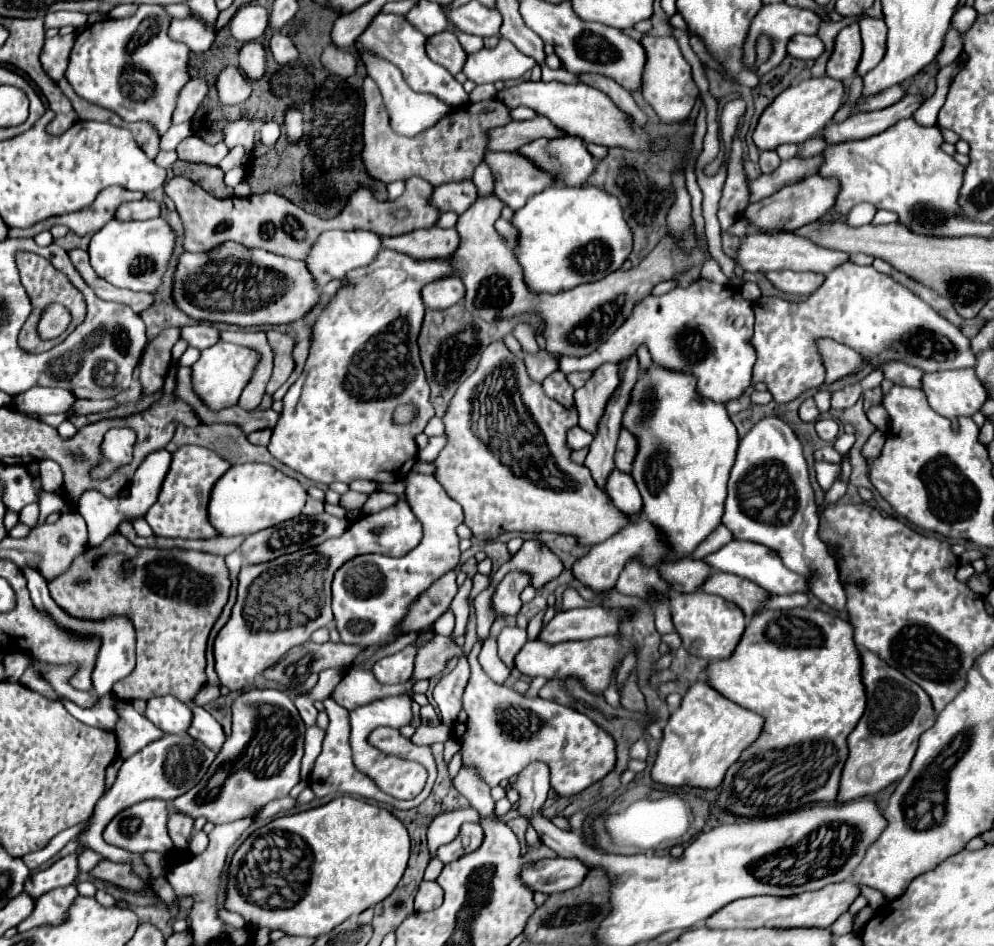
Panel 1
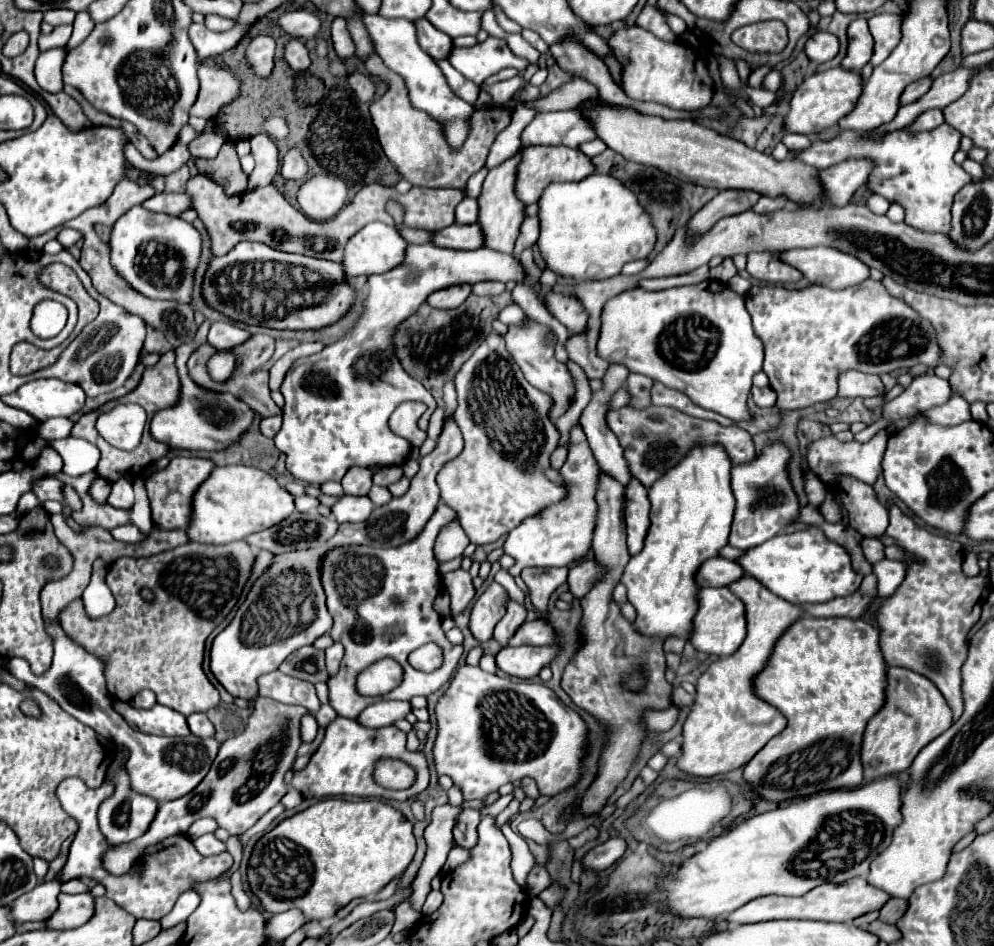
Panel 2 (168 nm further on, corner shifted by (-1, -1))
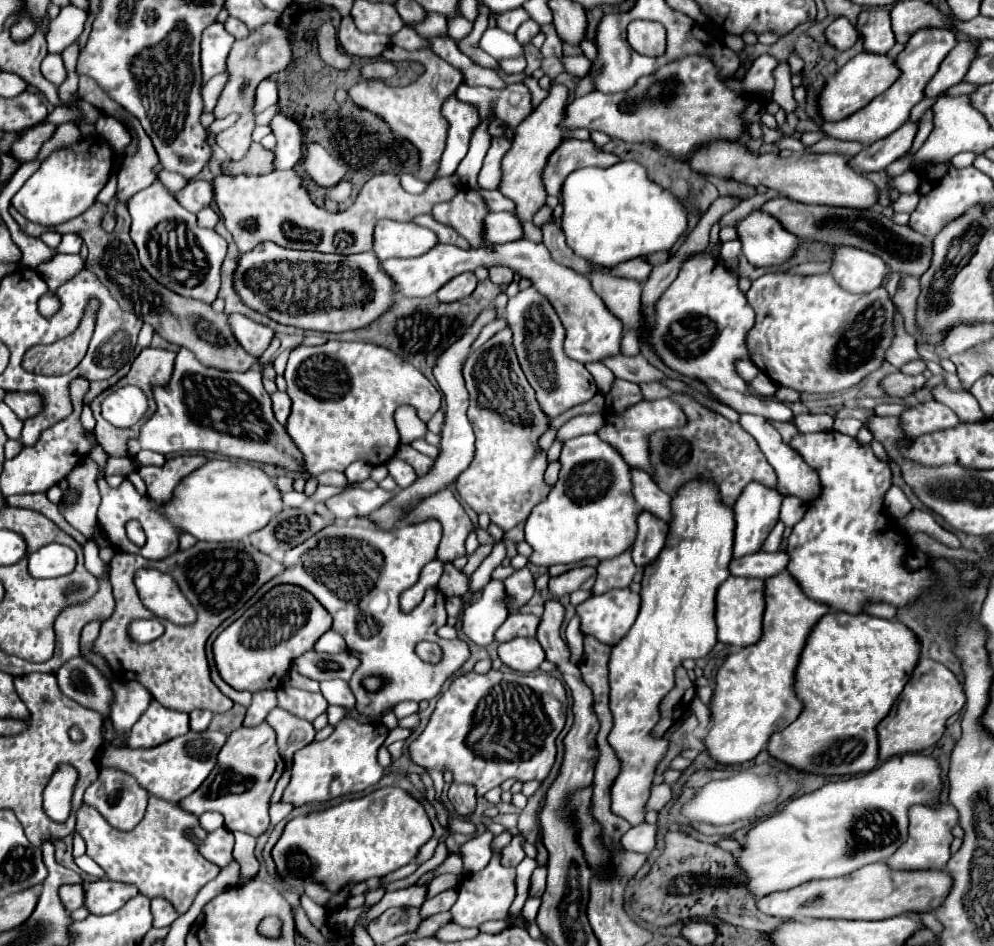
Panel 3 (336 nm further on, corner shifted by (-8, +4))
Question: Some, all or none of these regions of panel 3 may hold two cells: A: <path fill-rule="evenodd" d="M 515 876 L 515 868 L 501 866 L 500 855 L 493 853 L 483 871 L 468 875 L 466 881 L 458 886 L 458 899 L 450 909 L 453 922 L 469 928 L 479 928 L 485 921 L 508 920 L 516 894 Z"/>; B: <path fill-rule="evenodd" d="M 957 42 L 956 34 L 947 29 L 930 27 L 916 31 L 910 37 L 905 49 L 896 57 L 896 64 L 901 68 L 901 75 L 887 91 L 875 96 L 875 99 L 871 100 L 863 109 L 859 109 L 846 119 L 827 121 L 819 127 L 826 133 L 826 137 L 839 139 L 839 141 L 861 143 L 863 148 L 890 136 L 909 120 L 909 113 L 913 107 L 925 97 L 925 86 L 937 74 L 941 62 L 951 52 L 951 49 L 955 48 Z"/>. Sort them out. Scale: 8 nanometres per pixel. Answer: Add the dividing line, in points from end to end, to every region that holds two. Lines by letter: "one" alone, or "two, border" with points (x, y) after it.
A: one
B: one

